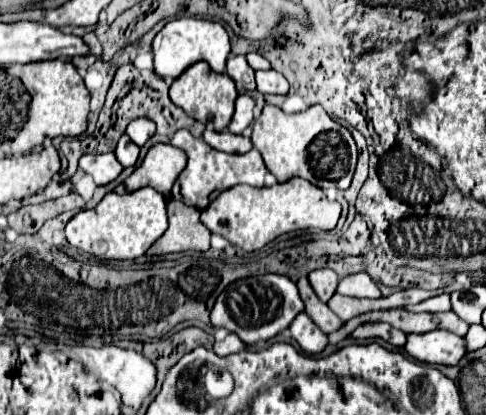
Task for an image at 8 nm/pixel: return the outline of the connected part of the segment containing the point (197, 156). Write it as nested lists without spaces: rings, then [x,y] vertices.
[[[179,129],[173,137],[171,137],[171,145],[183,149],[187,153],[187,167],[185,171],[181,171],[181,175],[177,177],[171,195],[179,201],[183,201],[185,205],[197,207],[197,209],[205,209],[215,195],[231,189],[233,185],[239,183],[247,183],[253,187],[263,187],[263,179],[265,179],[265,163],[261,159],[261,153],[257,149],[251,149],[249,153],[243,155],[227,155],[221,151],[215,151],[213,147],[209,147],[203,139],[195,139],[189,131]]]

